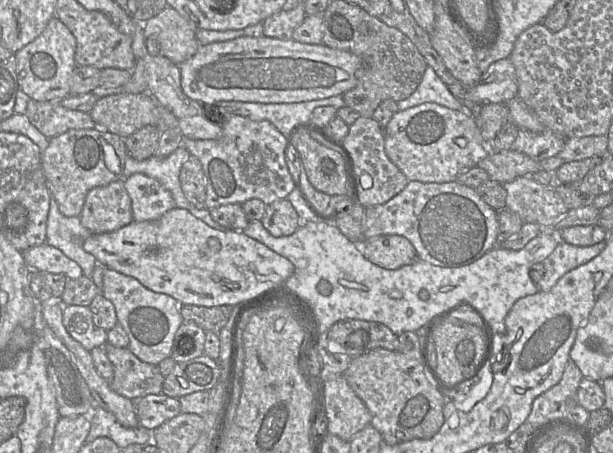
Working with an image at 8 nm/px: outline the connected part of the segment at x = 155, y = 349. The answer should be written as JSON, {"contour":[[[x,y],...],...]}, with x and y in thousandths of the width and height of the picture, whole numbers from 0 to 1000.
{"contour":[[[170,592],[165,649],[188,678],[192,713],[210,746],[209,768],[233,799],[256,806],[277,788],[285,735],[300,711],[294,669],[277,651],[251,645],[222,614]]]}

